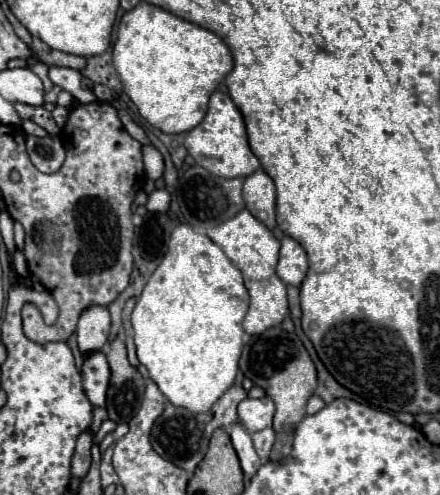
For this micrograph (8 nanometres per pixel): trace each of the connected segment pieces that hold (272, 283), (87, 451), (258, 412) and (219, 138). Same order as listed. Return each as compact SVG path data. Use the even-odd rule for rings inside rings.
M243 209L239 215L211 229L207 237L219 245L231 263L235 263L235 267L239 267L243 273L243 281L249 291L249 309L243 319L243 331L249 335L260 335L267 327L279 325L287 315L287 293L285 283L275 273L279 261L279 241L273 237L273 233L247 209Z
M81 433L77 439L77 447L75 447L75 455L71 461L71 471L77 477L87 475L87 469L91 465L91 435L89 433Z
M247 397L237 407L239 423L249 433L261 431L263 427L271 427L273 413L275 413L275 405L273 405L273 401L269 397L261 397L261 399Z
M215 91L211 95L209 111L207 111L205 119L185 135L185 147L187 147L189 155L197 161L197 165L201 165L203 169L211 171L213 175L219 175L225 179L247 177L261 167L259 159L249 149L245 123L243 123L243 117L241 117L237 105L231 101L231 97L227 93L221 93L221 91Z

